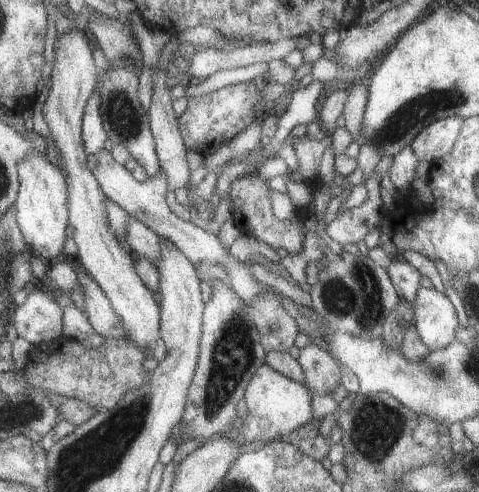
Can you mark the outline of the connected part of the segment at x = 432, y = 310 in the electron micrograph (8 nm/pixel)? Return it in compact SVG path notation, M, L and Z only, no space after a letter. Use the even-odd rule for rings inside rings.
M420 286L411 304L413 328L428 352L441 350L454 340L457 315L445 294Z

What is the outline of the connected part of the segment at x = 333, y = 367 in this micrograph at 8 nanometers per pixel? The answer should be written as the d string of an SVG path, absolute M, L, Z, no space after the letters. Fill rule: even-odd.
M310 343L299 349L297 364L303 372L303 385L310 394L326 395L339 386L338 362L327 352Z

